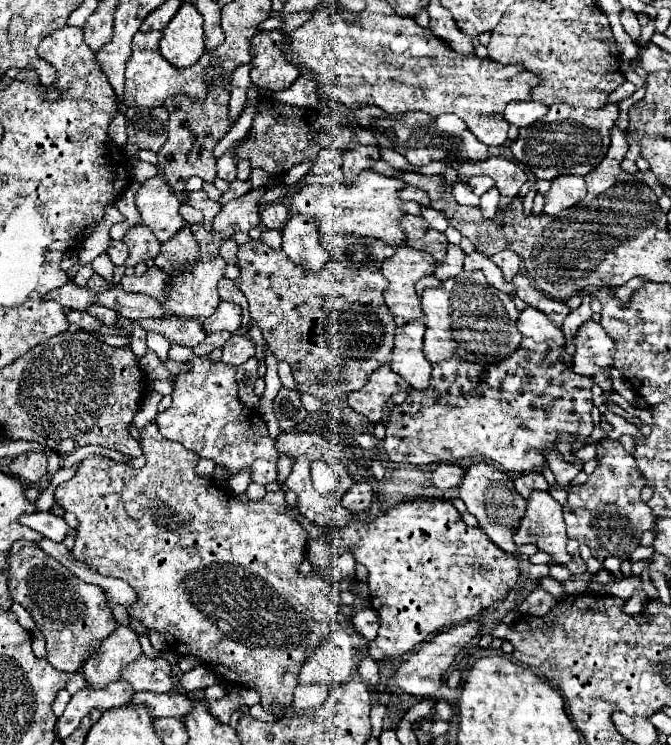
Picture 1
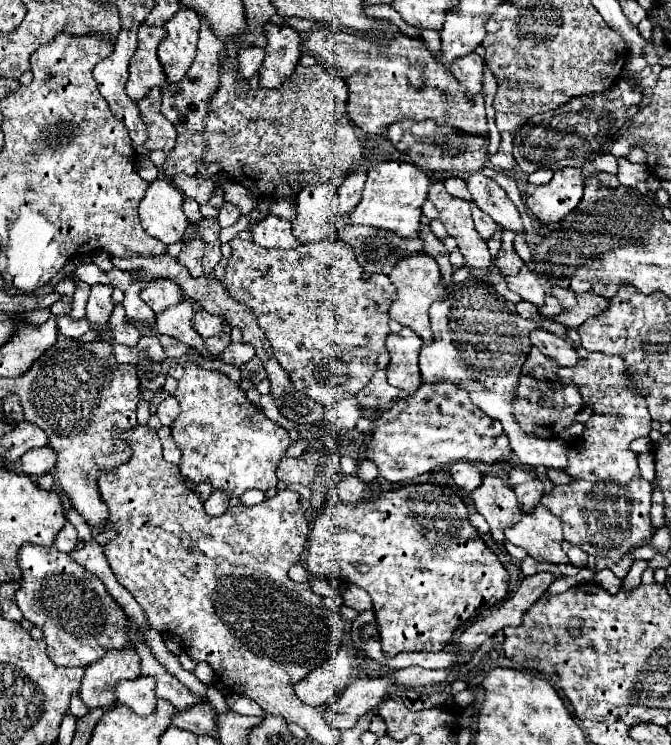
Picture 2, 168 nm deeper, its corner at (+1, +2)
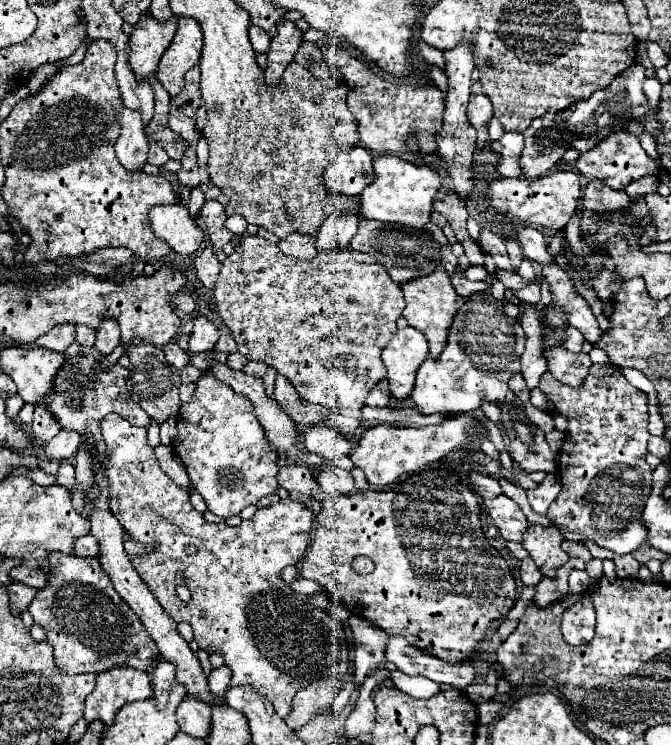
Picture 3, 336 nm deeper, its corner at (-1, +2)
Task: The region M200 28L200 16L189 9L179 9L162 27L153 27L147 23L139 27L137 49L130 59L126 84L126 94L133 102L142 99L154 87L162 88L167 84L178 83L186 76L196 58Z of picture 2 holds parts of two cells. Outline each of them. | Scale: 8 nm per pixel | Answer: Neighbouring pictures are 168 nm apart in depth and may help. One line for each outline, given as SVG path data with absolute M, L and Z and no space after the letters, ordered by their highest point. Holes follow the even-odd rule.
M179 9L163 27L167 37L158 46L158 61L167 84L178 83L196 58L201 18L195 11Z
M142 24L137 31L137 49L129 63L126 94L137 102L150 89L167 85L166 75L158 61L157 49L167 37L166 28Z

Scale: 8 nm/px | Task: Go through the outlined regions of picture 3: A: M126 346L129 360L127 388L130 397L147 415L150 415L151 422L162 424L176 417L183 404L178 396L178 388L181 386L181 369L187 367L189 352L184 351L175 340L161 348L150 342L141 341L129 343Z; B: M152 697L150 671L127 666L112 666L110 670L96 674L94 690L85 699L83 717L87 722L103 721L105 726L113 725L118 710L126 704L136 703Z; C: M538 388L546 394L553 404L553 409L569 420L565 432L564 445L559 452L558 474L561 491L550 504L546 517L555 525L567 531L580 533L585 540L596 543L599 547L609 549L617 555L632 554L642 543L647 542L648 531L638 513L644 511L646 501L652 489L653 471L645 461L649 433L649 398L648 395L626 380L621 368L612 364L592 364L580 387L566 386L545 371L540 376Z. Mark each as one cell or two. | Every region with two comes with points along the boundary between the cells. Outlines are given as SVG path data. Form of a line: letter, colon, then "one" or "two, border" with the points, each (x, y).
A: two, border (161, 347), (165, 358), (180, 370)
B: one
C: one

